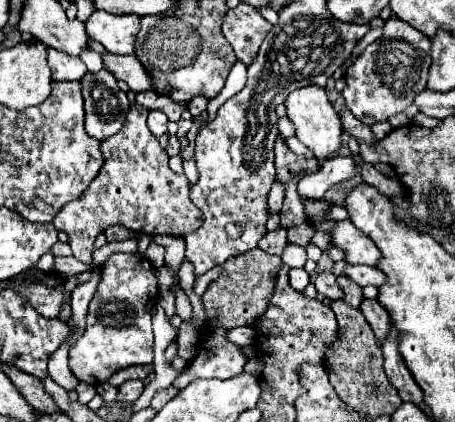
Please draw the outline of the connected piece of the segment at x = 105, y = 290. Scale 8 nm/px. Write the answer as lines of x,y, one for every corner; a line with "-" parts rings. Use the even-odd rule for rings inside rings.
114,253
102,265
102,279
88,307
88,325
78,343
70,349
70,371
78,381
100,385
118,369
146,365
154,359
154,333
150,309
158,303
156,267
140,255

